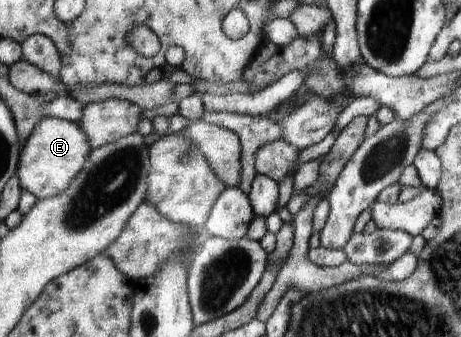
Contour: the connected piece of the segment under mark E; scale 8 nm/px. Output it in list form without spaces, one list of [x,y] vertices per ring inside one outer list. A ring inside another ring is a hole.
[[[51,116],[44,118],[22,149],[17,174],[22,189],[32,192],[38,200],[63,194],[83,170],[92,151],[88,135],[79,123]]]

